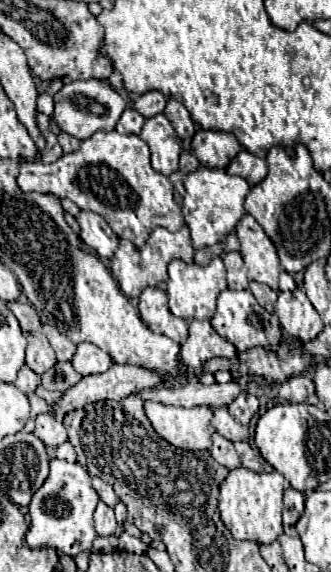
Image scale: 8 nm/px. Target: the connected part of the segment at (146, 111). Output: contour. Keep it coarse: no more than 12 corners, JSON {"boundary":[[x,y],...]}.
{"boundary":[[153,90],[135,100],[135,110],[153,118],[167,98]]}

